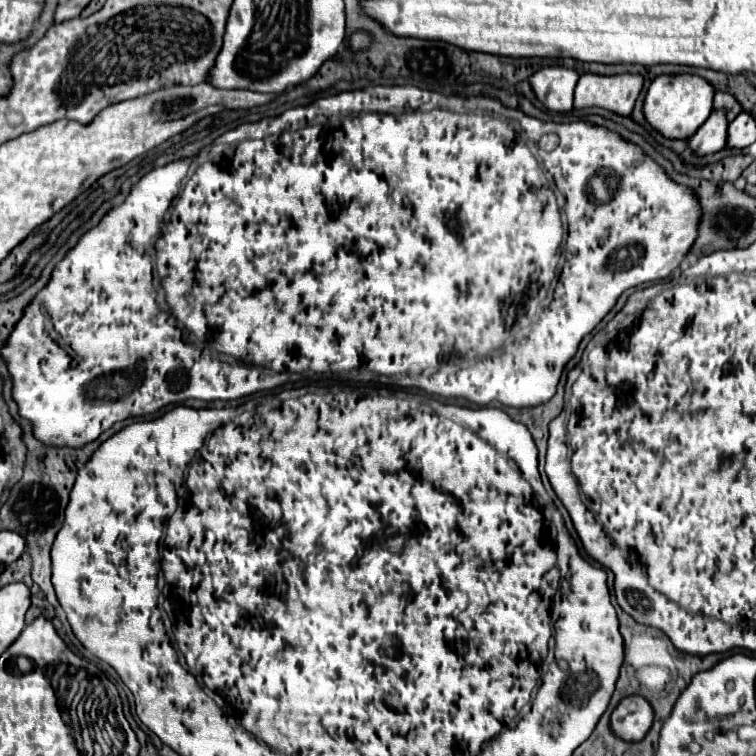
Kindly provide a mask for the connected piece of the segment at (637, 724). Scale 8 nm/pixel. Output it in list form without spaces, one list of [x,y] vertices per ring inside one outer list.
[[[644,696],[624,698],[612,712],[612,730],[628,742],[642,740],[652,726],[654,710]]]

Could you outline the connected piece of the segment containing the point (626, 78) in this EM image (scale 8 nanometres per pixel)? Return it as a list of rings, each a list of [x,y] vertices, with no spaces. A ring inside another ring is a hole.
[[[582,74],[576,92],[574,108],[604,108],[618,116],[628,116],[634,108],[634,102],[642,90],[642,76],[638,74],[616,74],[616,76],[598,76]]]

